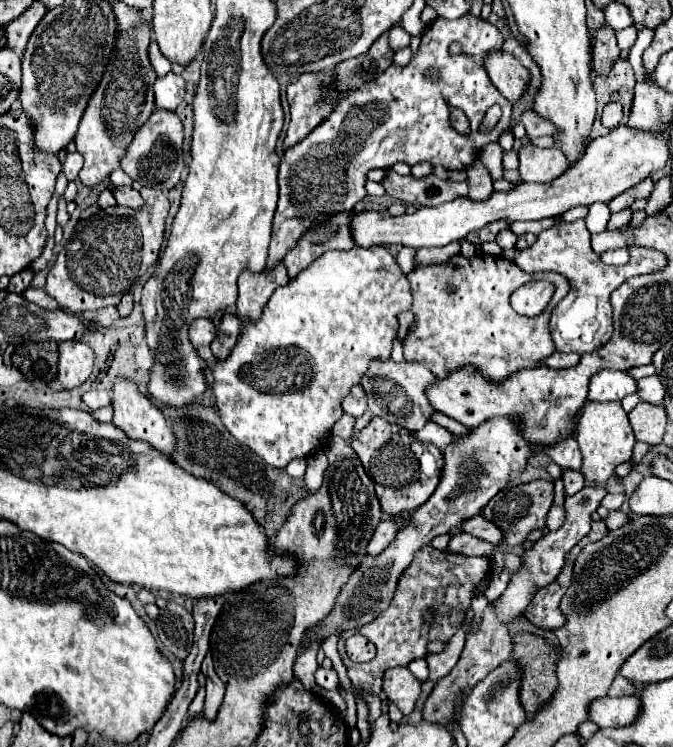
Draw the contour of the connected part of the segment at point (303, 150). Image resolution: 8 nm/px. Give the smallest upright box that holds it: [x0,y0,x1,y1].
[266,14,512,272]

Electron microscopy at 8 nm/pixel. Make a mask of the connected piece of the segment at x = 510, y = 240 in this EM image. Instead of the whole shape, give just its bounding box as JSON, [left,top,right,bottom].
[496,230,518,248]

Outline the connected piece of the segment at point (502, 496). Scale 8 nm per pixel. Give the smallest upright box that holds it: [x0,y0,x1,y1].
[482,480,554,548]

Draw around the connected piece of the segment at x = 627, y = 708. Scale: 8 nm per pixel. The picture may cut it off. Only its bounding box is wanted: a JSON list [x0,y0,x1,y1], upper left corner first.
[588,696,640,728]

